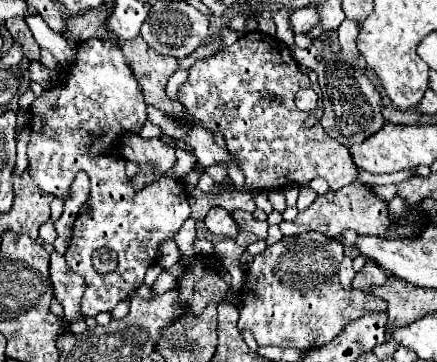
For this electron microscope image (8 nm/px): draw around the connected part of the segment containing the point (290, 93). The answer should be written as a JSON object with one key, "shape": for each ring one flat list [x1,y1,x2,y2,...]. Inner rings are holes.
{"shape":[[248,32,240,36,232,46,198,60,190,70,186,82,178,90,178,100,186,106,188,114,194,122,206,126,210,132,222,132,228,152,236,158,236,166,244,172,244,190,278,190,286,186,306,186,312,178,322,176,326,178,328,186,338,190,350,182,356,180,358,168,354,166,354,160,350,152,336,144,336,140,328,138,324,128,320,126,322,116,322,100,318,104,318,110,302,112,294,104,294,96,300,88,312,88,312,82,306,72,300,70,298,62,292,58,290,48,272,38,264,32],[268,88,270,92,276,92,278,100,266,100,262,98,262,90]]}

